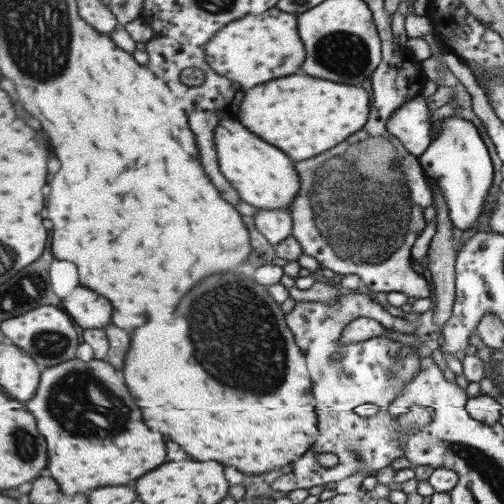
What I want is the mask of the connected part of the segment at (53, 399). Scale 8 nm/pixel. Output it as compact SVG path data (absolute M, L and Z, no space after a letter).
M74 358L46 368L40 374L36 394L32 397L32 400L24 404L36 416L38 430L48 444L48 470L52 478L58 482L60 490L68 496L78 492L88 494L104 486L128 484L166 462L166 446L162 434L152 432L142 422L142 412L126 388L124 374L118 368L110 366L106 359L91 359L89 362L83 362Z

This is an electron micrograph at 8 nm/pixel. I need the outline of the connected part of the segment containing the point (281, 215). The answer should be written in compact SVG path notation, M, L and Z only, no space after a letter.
M256 208L254 214L256 229L274 246L292 236L292 215L286 210L264 210Z

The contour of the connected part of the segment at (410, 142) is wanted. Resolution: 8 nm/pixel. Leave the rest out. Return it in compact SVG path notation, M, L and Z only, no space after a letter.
M421 95L414 96L412 100L398 106L398 110L394 110L394 114L386 120L386 129L390 135L398 138L410 153L419 157L434 140L430 136L431 113L426 99Z

